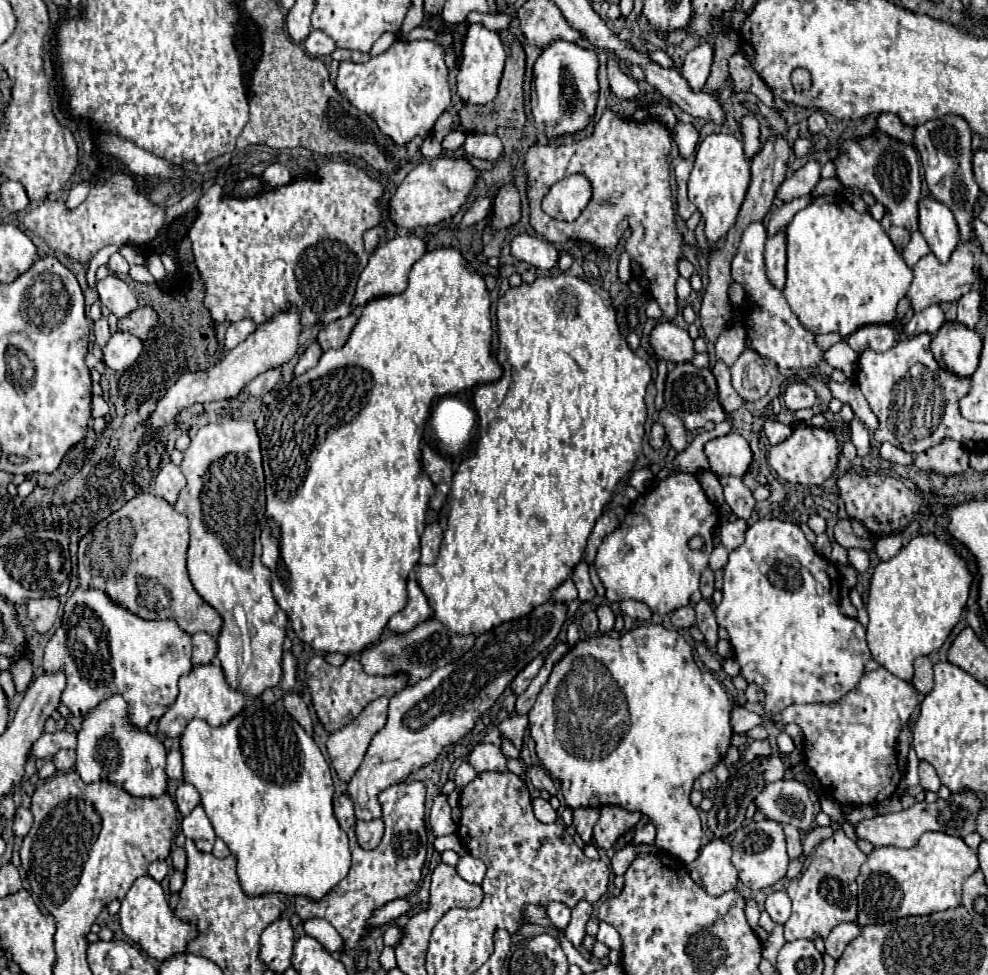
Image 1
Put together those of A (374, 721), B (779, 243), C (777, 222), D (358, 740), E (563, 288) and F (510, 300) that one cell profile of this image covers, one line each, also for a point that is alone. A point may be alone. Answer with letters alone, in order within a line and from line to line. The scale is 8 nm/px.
A D
B
C
E F

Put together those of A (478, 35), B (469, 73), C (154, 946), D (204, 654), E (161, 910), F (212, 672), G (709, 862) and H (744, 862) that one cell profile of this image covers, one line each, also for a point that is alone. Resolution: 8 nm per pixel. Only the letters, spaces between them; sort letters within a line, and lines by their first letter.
A B
C E
D
F
G
H

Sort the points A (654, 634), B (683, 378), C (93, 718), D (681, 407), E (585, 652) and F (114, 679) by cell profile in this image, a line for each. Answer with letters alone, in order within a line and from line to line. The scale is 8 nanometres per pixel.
A E
B D
C
F

